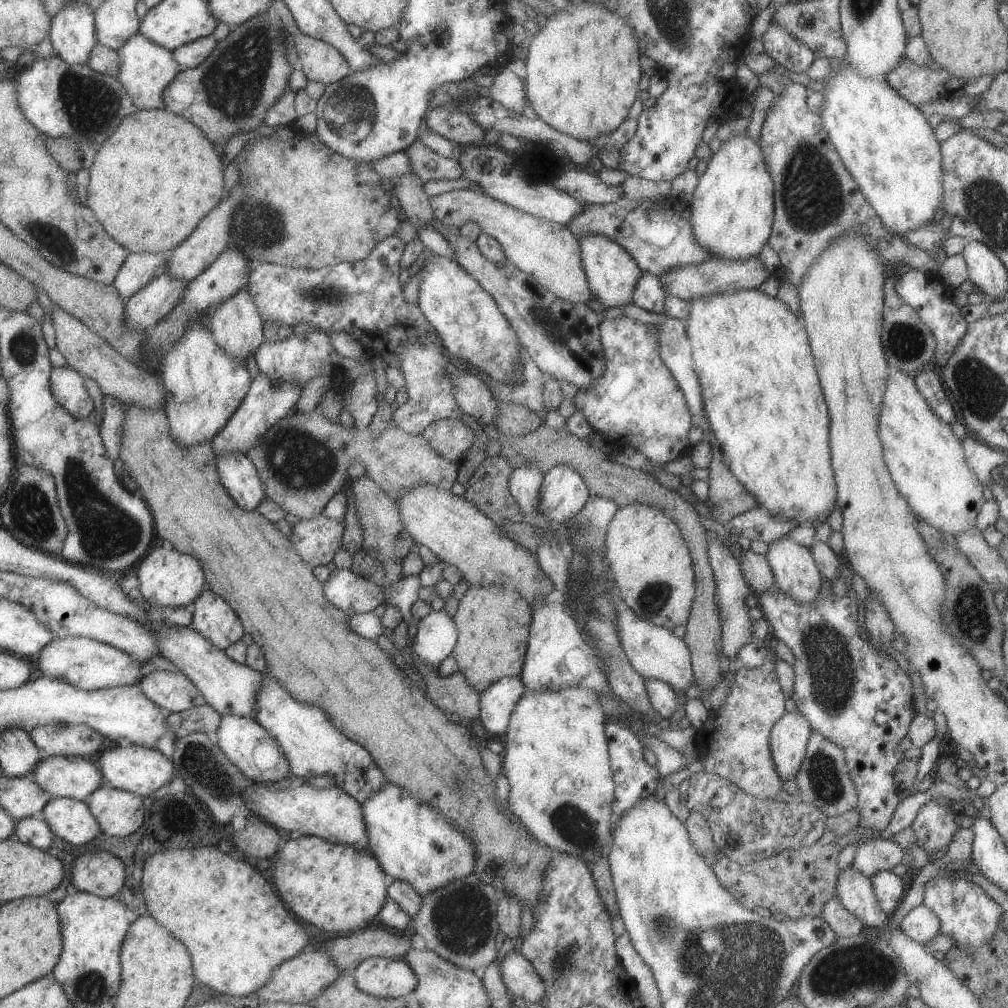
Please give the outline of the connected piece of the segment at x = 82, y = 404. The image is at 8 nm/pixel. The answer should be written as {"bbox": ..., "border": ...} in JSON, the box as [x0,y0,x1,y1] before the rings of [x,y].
{"bbox":[51,368,93,420],"border":[[[73,368],[51,370],[51,394],[71,414],[71,418],[85,420],[93,412],[93,404],[85,392],[81,374]]]}

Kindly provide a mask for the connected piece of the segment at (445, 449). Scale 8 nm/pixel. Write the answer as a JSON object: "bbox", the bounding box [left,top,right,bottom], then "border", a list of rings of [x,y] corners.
{"bbox":[423,420,473,464],"border":[[[437,420],[431,422],[423,432],[423,440],[441,456],[445,462],[459,464],[461,454],[473,444],[473,430],[461,420]]]}

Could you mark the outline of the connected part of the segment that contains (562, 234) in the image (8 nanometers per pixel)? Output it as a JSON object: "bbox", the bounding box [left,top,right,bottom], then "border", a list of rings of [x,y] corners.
{"bbox":[431,190,597,306],"border":[[[459,190],[433,196],[431,208],[433,216],[445,228],[461,228],[465,220],[477,222],[481,226],[481,232],[497,238],[505,252],[505,260],[511,262],[511,266],[517,266],[527,276],[533,276],[543,286],[543,290],[557,296],[561,302],[571,302],[573,306],[577,306],[589,304],[589,300],[597,300],[587,284],[587,276],[579,254],[579,240],[567,226],[531,216],[475,190]]]}

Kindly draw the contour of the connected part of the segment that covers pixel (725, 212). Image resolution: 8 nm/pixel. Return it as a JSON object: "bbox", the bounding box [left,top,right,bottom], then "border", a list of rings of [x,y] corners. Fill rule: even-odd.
{"bbox":[691,132,775,260],"border":[[[745,132],[733,134],[721,142],[719,150],[709,158],[707,170],[699,176],[691,206],[691,230],[697,242],[709,250],[715,258],[721,260],[745,260],[755,258],[761,252],[761,246],[769,242],[771,226],[775,220],[775,182],[767,172],[761,144],[751,140]]]}

